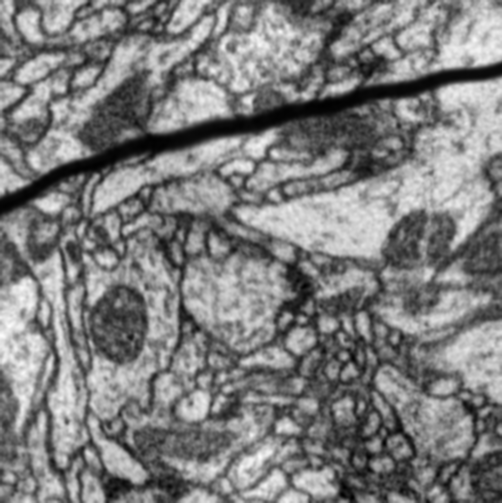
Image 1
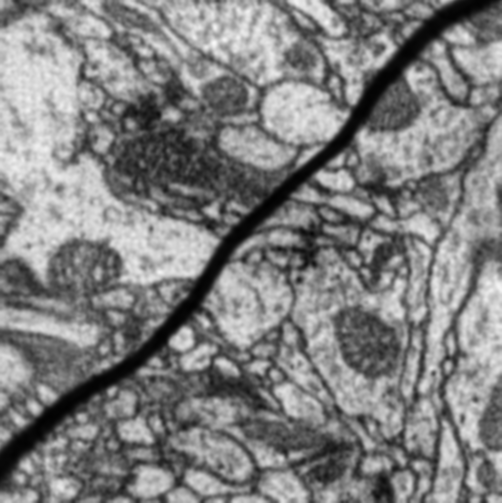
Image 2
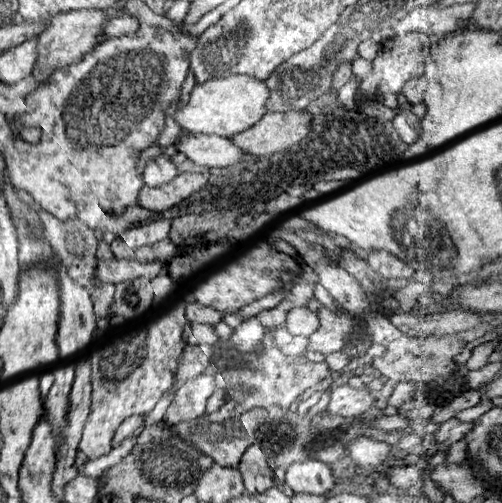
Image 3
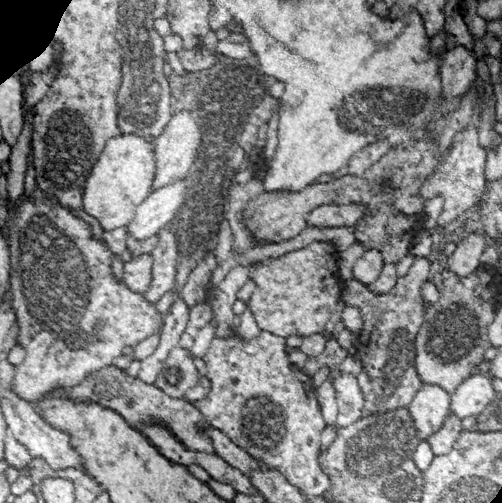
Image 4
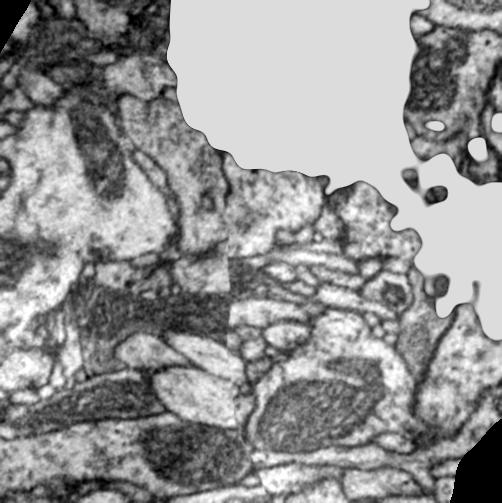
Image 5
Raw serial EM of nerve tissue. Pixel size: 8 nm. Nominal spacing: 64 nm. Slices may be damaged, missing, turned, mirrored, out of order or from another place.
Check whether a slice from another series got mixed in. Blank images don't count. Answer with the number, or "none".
none

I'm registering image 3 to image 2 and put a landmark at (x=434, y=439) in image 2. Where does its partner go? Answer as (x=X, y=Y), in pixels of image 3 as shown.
(x=47, y=460)

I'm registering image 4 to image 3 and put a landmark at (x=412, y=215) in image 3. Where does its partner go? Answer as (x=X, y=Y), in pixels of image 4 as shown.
(x=344, y=106)

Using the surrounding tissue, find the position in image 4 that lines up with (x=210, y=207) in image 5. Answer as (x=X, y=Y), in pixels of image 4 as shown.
(x=317, y=214)

